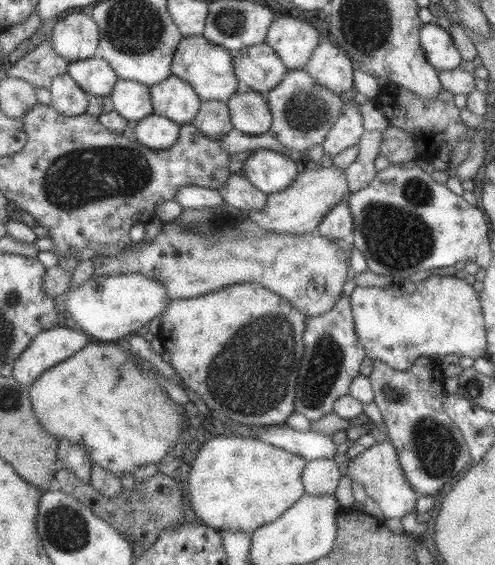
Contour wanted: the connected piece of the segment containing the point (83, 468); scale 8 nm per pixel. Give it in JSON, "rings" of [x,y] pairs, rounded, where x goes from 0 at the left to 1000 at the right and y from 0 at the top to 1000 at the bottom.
{"rings":[[[117,777],[111,830],[133,830],[162,848],[170,858],[178,858],[184,819],[164,788],[147,786],[135,777]]]}

